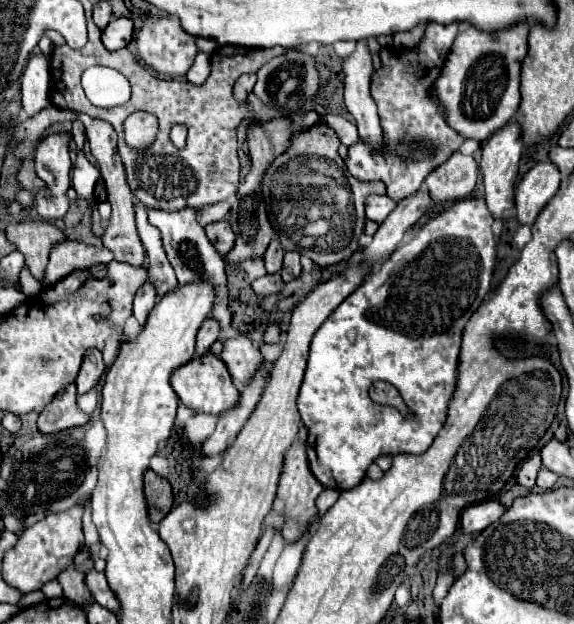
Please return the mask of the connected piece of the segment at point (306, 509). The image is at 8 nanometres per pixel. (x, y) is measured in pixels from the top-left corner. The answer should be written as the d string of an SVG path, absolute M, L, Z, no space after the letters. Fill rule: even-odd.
M295 440L291 444L291 448L287 450L285 458L283 458L283 470L281 470L281 478L279 478L279 488L277 488L277 496L285 502L285 524L281 528L281 534L287 542L295 542L297 538L301 538L301 534L305 532L303 528L295 528L295 518L301 518L303 520L303 526L307 526L311 522L311 518L317 514L317 508L315 508L315 498L325 490L325 486L319 486L319 482L315 480L315 476L311 474L309 466L307 466L307 454L305 454L305 446Z

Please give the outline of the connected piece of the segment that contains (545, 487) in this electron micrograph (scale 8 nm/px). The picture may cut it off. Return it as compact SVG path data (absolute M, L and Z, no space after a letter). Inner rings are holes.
M541 470L541 472L539 472L539 478L537 478L539 490L549 492L555 482L557 482L557 474L553 474L553 472L549 472L549 470Z

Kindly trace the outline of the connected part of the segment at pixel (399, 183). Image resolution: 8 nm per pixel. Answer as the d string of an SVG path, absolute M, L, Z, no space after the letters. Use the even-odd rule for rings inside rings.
M427 22L425 34L415 48L407 52L397 48L379 50L381 68L375 70L371 78L371 98L379 108L379 120L387 146L377 152L359 140L357 144L349 146L345 166L357 180L381 180L387 188L387 196L395 198L395 202L417 192L427 174L447 162L447 158L451 158L451 154L457 152L465 142L463 136L455 134L455 130L447 126L443 110L439 110L439 102L431 98L431 86L435 78L439 78L439 70L443 68L445 56L457 36L457 30L457 22L451 26Z

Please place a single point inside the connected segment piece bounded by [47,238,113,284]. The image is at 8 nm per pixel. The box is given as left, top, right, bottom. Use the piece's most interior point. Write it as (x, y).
(72, 253)

